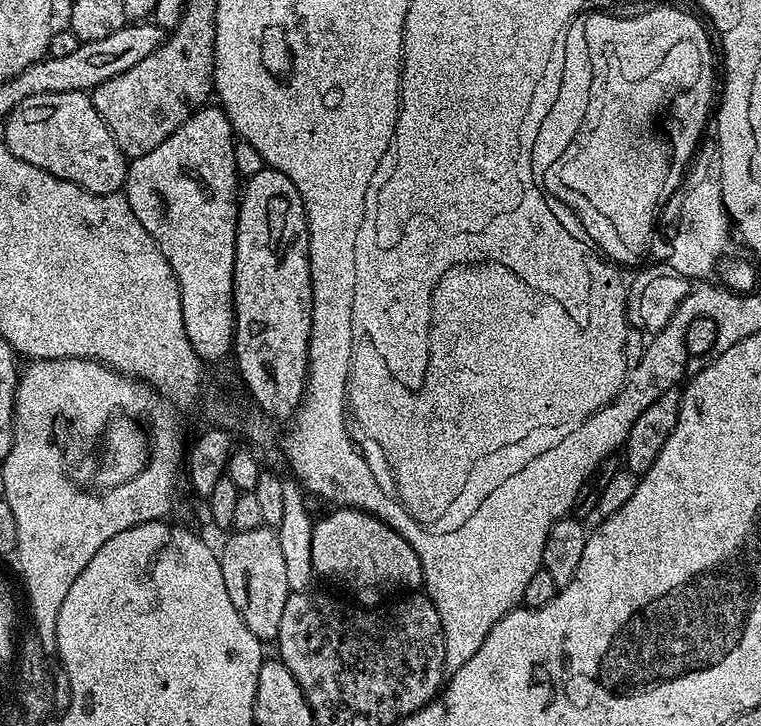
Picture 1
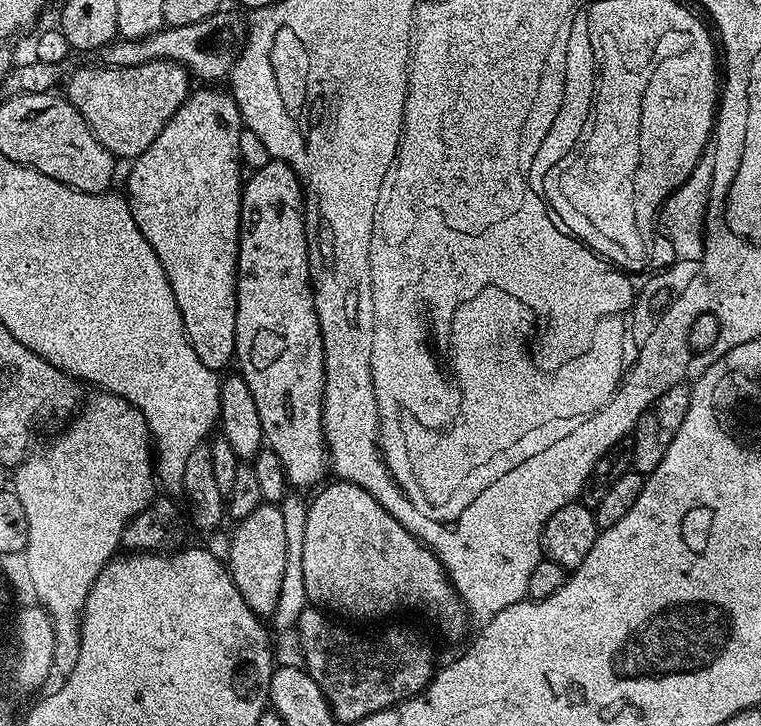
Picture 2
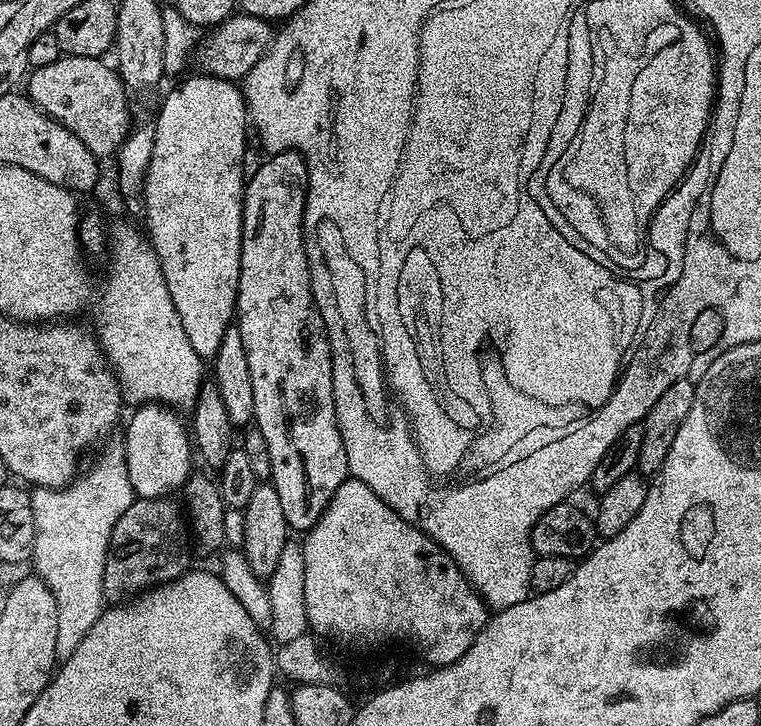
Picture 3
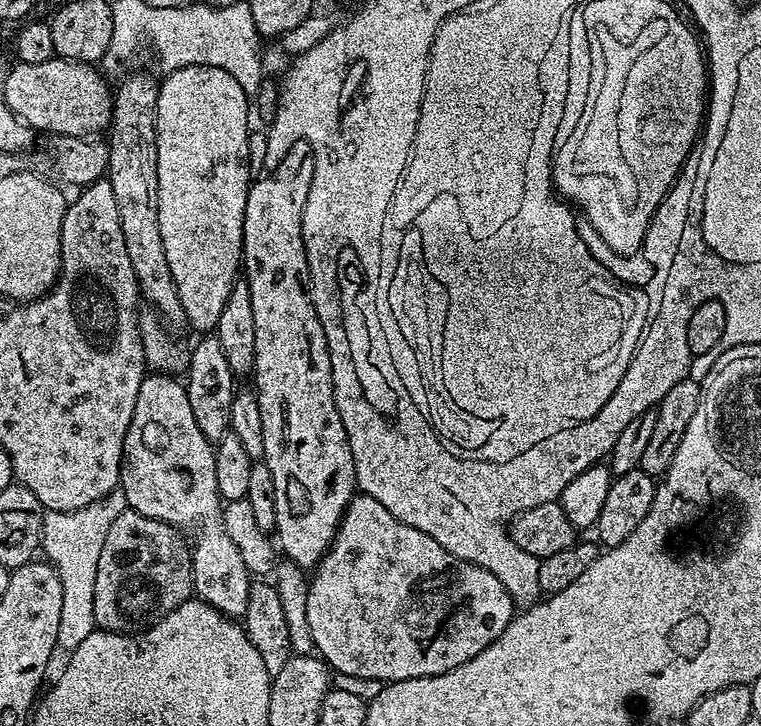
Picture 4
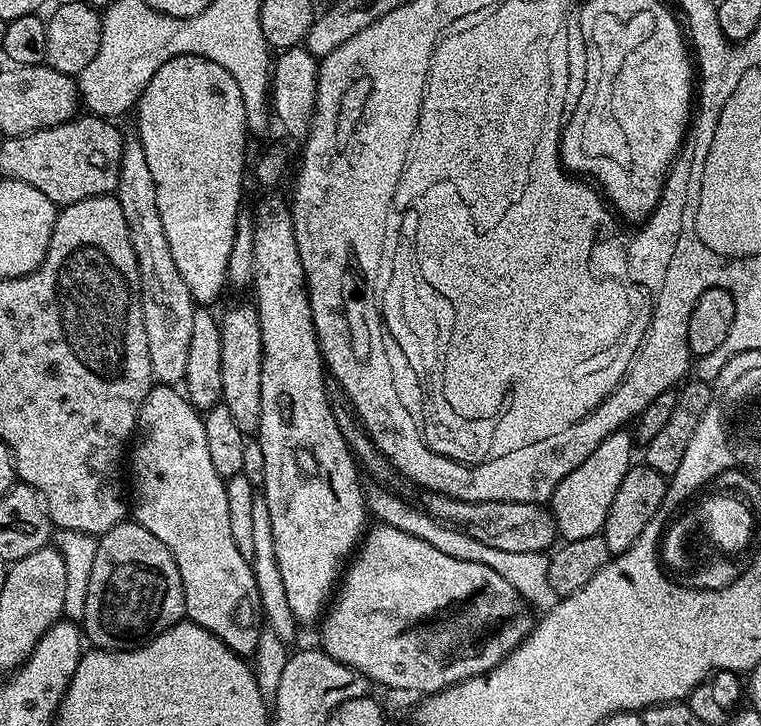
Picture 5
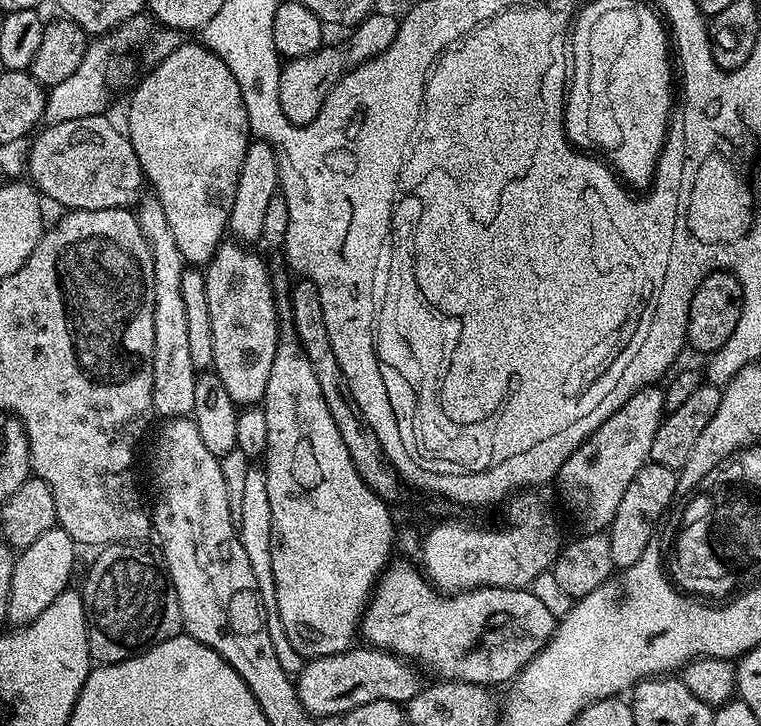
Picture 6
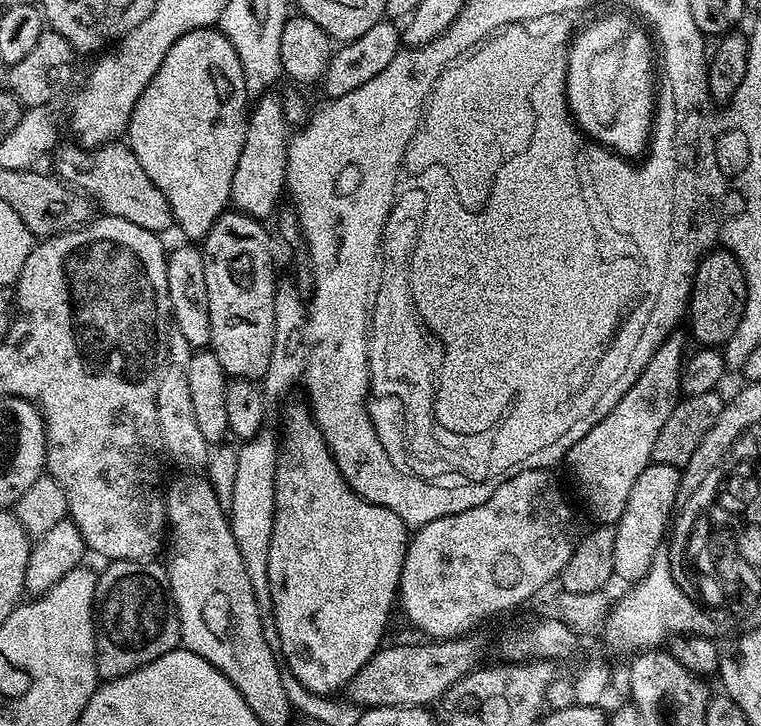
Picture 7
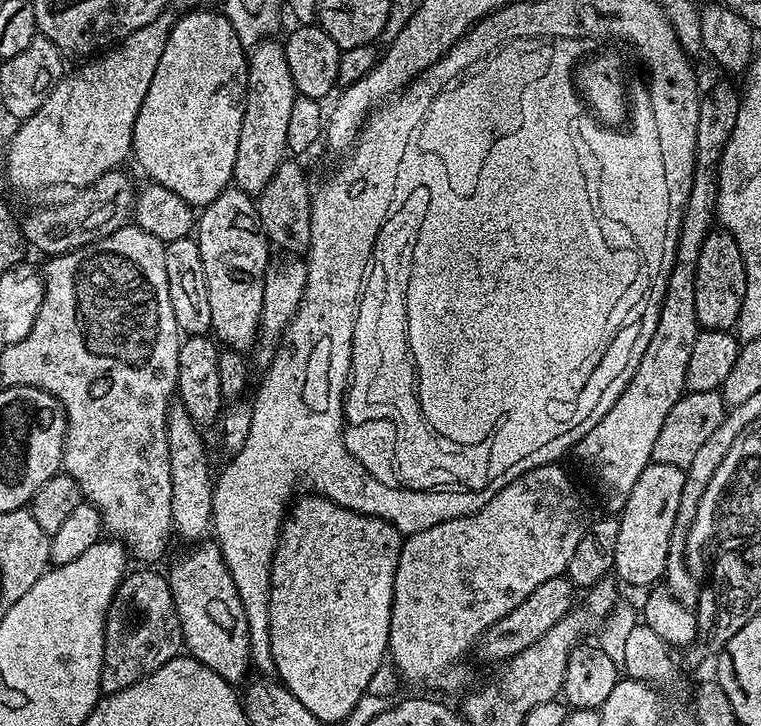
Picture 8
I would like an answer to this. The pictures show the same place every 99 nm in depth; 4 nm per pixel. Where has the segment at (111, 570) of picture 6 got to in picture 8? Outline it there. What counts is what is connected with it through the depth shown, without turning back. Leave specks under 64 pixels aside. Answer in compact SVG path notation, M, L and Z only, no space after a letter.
M156 570L144 571L148 572L129 571L118 586L111 606L108 607L108 617L104 623L104 657L100 671L101 693L126 690L126 686L154 674L154 670L158 670L158 666L166 666L166 662L181 655L184 635L180 629L180 619L176 613L176 600L172 597L168 581L161 573L159 576L158 573L152 572Z

